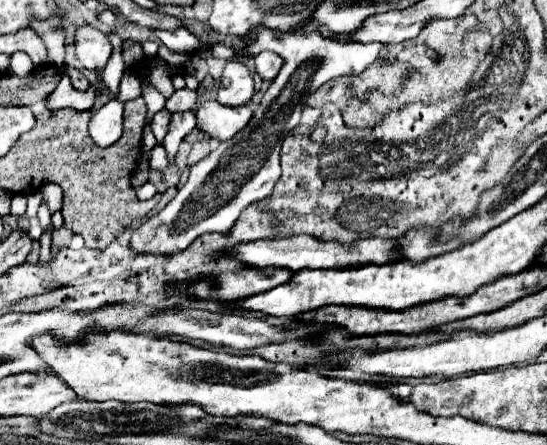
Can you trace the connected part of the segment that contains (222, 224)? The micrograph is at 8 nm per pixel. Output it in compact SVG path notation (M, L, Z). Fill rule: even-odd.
M262 28L258 38L244 48L246 54L256 56L262 50L272 50L284 58L284 66L280 68L278 78L274 78L270 90L264 94L262 102L256 106L254 120L250 120L250 124L238 132L234 140L222 142L204 160L190 166L188 182L166 204L166 208L136 228L130 244L134 252L170 256L188 248L206 232L228 232L248 204L270 196L280 176L282 140L300 122L302 102L332 78L362 74L378 58L382 48L386 48L386 44L360 44L356 40L344 42L326 38L320 32L312 32L308 36L284 34L282 40L276 40L272 30Z

